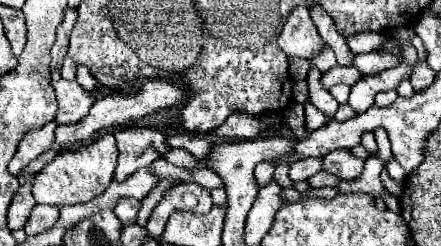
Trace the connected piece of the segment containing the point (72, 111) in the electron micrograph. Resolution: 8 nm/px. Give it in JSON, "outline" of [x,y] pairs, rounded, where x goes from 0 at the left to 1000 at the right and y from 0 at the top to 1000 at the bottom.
{"outline":[[[132,325],[118,333],[132,398],[132,455],[127,455],[127,504],[172,504],[181,496],[204,431],[218,415],[222,374],[218,366],[195,366],[186,358],[172,325]]]}

